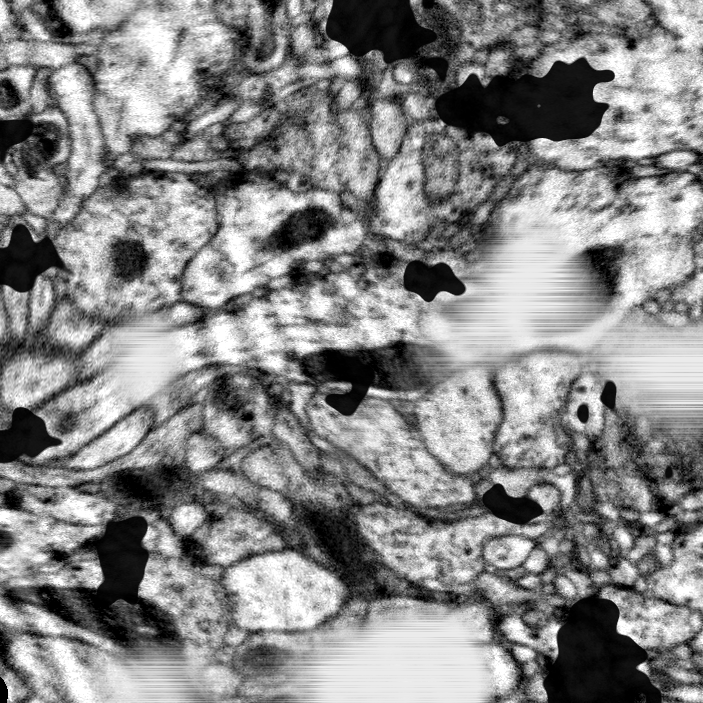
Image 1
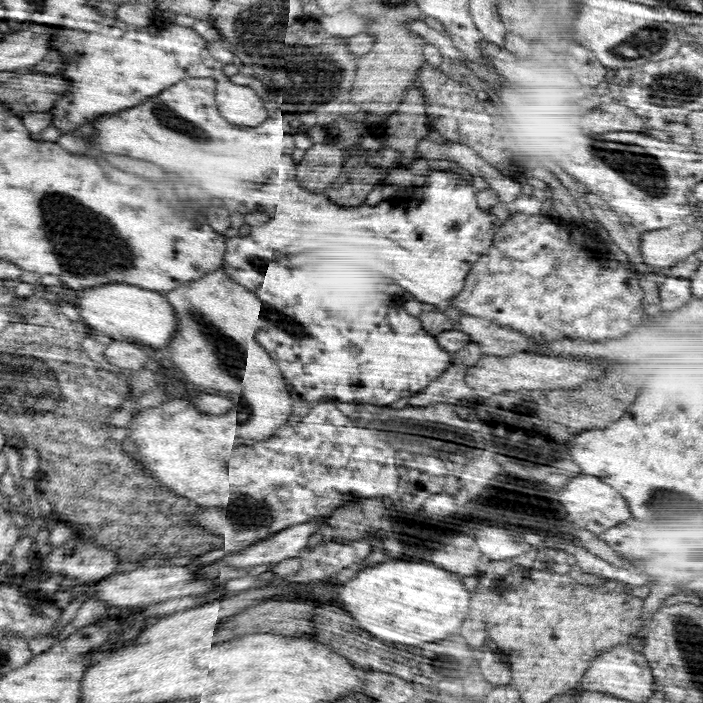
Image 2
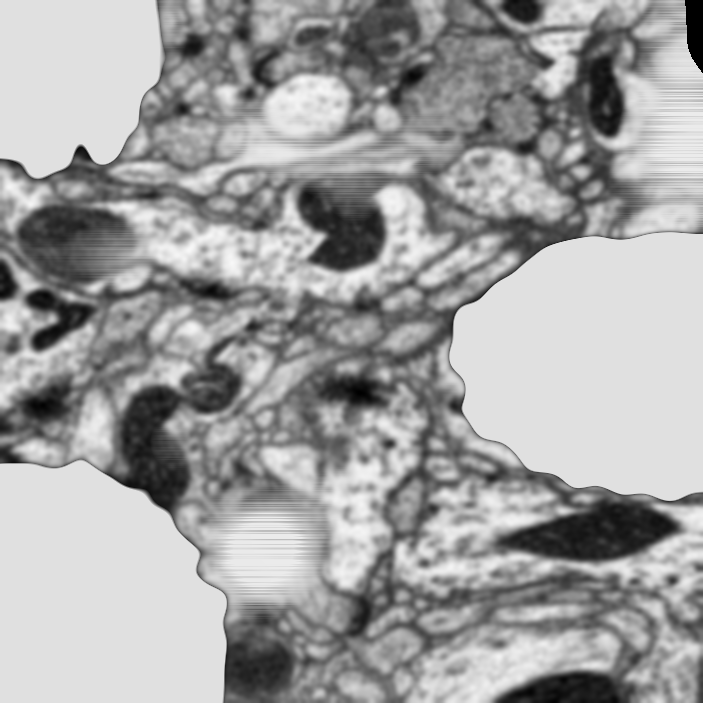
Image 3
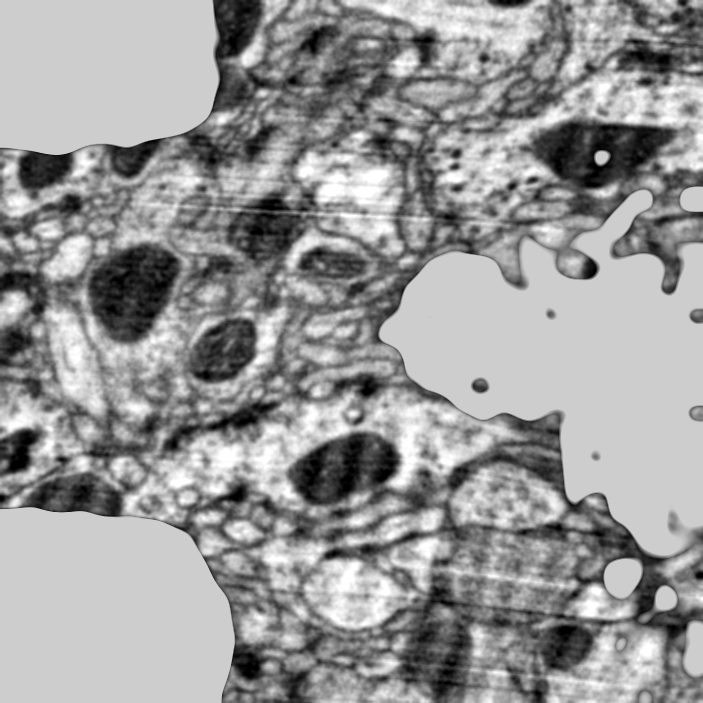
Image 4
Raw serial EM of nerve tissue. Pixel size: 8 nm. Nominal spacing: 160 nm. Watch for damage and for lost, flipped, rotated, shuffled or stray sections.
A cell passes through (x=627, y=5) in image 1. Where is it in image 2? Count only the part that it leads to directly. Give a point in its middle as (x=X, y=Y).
(x=198, y=5)

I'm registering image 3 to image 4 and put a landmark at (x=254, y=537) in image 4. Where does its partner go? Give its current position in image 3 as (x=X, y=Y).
(x=250, y=176)

